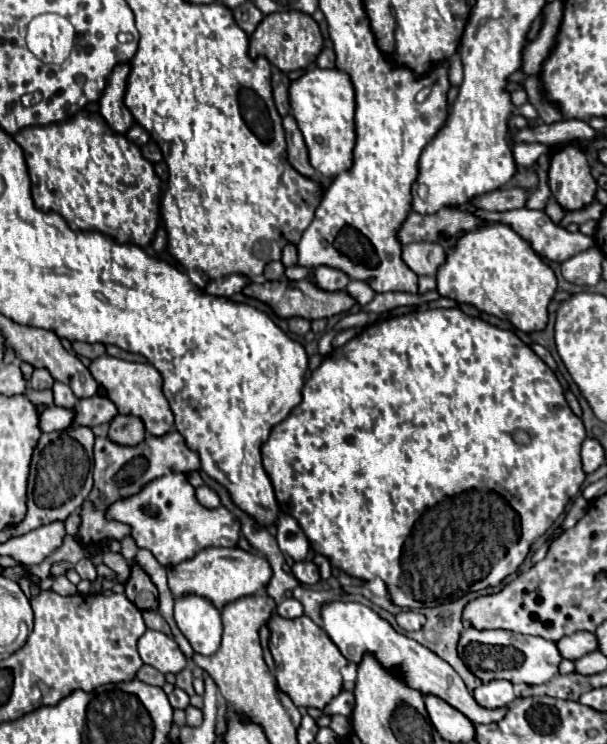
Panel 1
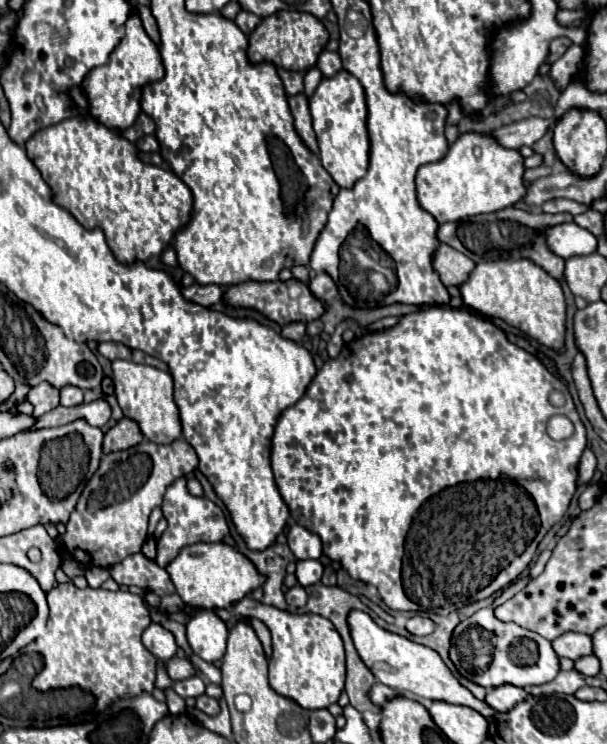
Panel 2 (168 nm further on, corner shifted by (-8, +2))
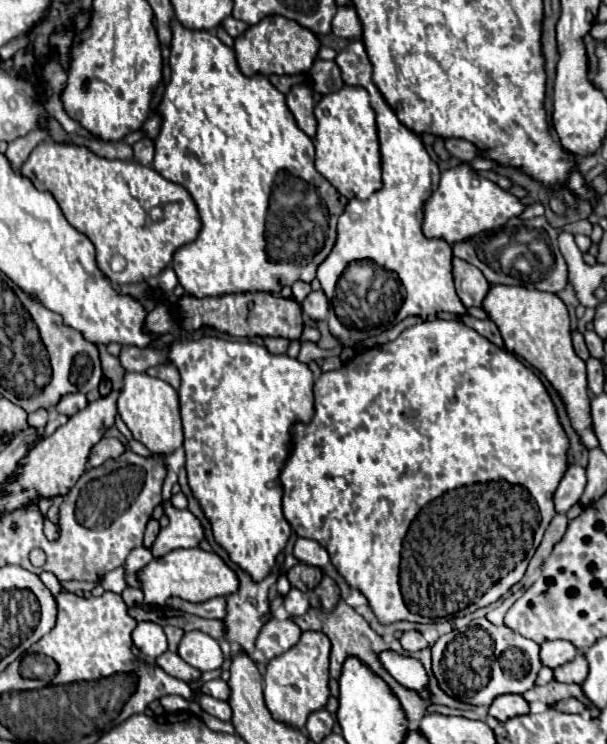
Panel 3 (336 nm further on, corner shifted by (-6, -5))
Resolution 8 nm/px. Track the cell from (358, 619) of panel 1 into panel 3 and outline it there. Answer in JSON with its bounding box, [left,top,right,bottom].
[378,651,430,699]

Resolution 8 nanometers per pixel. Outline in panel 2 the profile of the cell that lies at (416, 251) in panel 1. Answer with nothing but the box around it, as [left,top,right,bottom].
[434,244,474,288]

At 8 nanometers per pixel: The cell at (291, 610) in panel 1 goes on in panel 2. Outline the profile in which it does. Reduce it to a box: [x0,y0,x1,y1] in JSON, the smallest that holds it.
[286,586,306,608]

